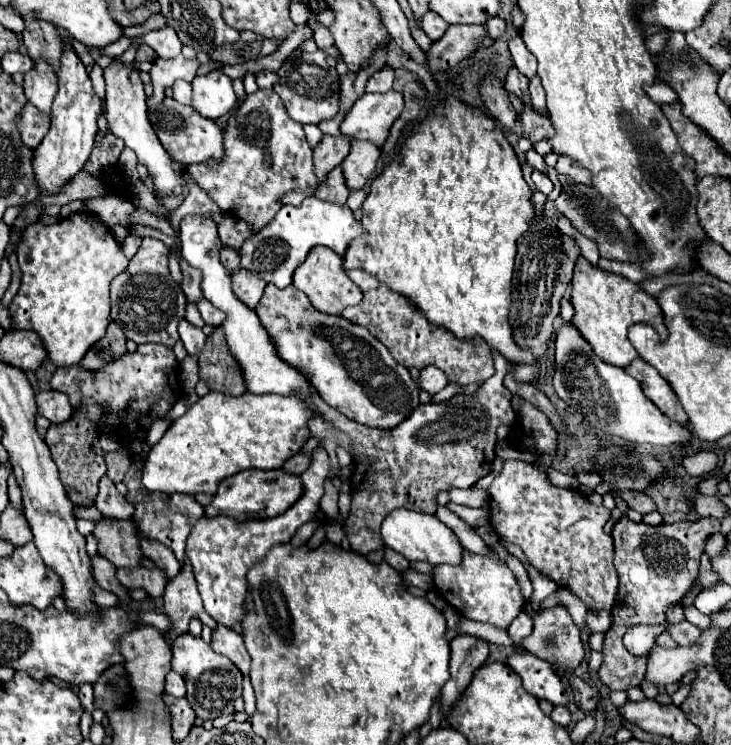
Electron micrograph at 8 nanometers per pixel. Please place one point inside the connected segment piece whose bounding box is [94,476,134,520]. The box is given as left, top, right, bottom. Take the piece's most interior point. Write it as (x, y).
(110, 502)

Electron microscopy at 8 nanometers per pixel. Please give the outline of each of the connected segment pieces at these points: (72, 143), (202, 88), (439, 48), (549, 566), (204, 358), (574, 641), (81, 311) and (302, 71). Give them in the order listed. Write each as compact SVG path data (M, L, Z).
M70 46L64 48L60 72L56 76L60 88L52 104L52 124L40 146L34 150L34 160L32 160L40 192L50 192L50 194L60 190L66 180L74 178L90 158L94 138L98 134L98 116L104 112L102 98L94 94L88 72Z
M218 70L208 72L204 76L196 76L192 80L192 88L194 88L192 108L210 120L228 114L236 106L232 80L220 74Z
M472 24L472 26L450 26L448 32L436 40L428 52L430 70L436 72L438 68L452 68L460 60L472 56L480 42L488 36L486 26Z
M506 460L502 472L494 478L490 486L490 520L498 534L502 534L508 542L522 548L524 556L536 570L550 576L558 586L566 586L568 590L572 590L576 596L584 600L584 604L590 610L612 608L618 588L618 576L612 564L612 536L604 532L604 524L610 520L610 512L604 506L590 504L586 496L578 490L564 490L552 486L546 472L538 470L528 462Z
M216 328L214 334L206 338L204 350L198 356L198 364L200 380L204 380L212 390L230 396L240 396L246 392L242 370L232 358L220 328Z
M558 604L540 610L534 618L534 632L522 642L524 648L560 668L576 668L584 658L584 646L568 608Z
M82 210L70 214L54 226L42 226L38 222L28 226L16 246L16 254L22 270L22 286L10 302L10 316L14 320L14 328L34 330L36 334L40 334L44 346L48 348L48 358L56 366L78 364L78 360L82 360L88 348L100 338L104 338L108 330L110 284L128 266L128 258L122 252L122 244L114 238L110 228L104 226L104 222L96 214Z
M322 50L316 52L304 52L300 56L292 56L284 62L284 66L278 70L280 82L274 86L276 94L284 100L288 114L302 124L320 124L324 120L330 120L338 114L338 72L336 68L328 66L326 54Z

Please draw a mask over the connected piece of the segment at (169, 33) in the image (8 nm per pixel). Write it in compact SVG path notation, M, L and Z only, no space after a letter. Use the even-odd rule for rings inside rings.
M168 26L135 37L131 45L138 47L143 43L148 44L150 48L154 48L156 54L158 54L160 58L166 58L166 60L168 60L168 58L176 58L176 56L182 52L182 42L178 40L176 30L174 30L174 28L168 28Z

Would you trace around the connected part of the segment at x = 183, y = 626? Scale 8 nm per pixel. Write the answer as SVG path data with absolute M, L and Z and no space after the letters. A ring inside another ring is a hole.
M188 560L184 562L182 572L176 578L172 578L172 582L166 584L162 598L164 598L164 614L172 622L172 630L164 634L170 646L180 634L188 632L188 624L194 618L198 618L202 624L210 628L218 626L216 620L202 606L202 598L196 590L196 580L194 580L192 566Z

